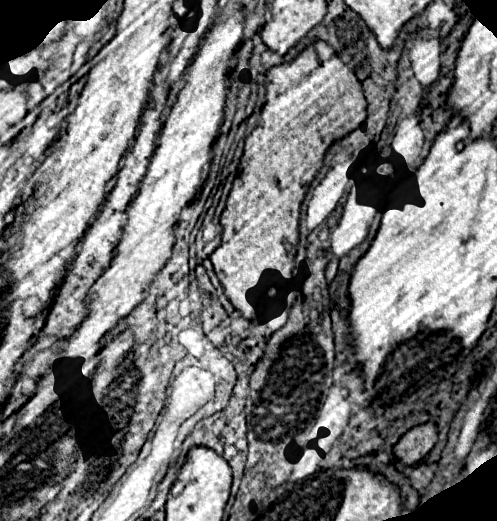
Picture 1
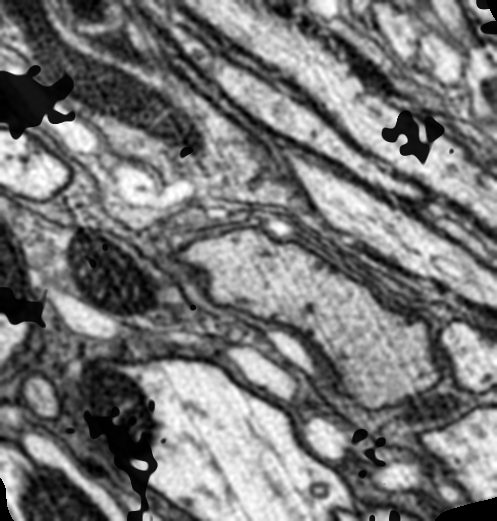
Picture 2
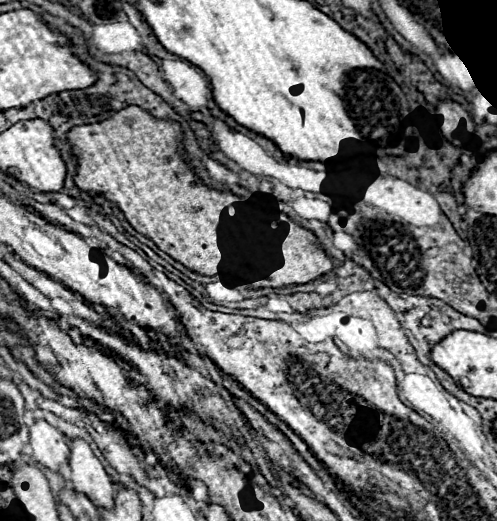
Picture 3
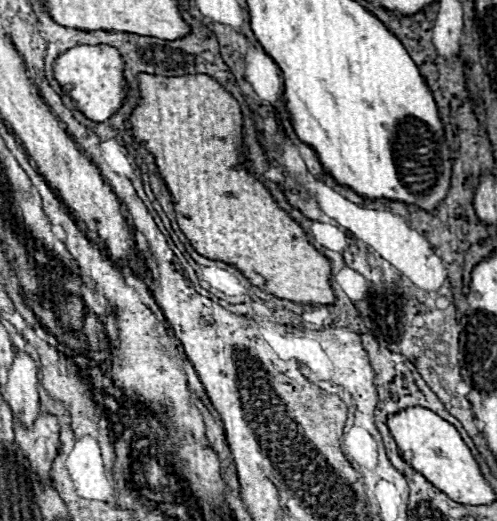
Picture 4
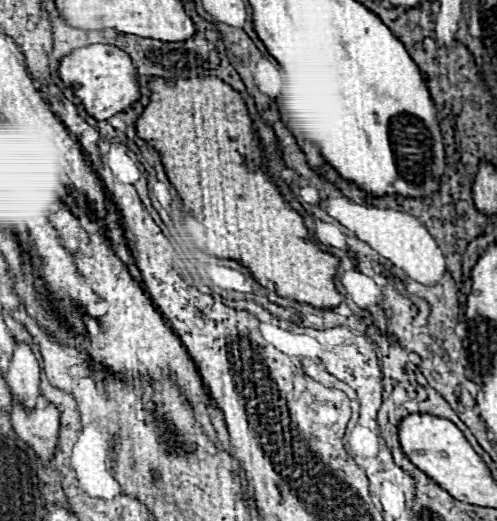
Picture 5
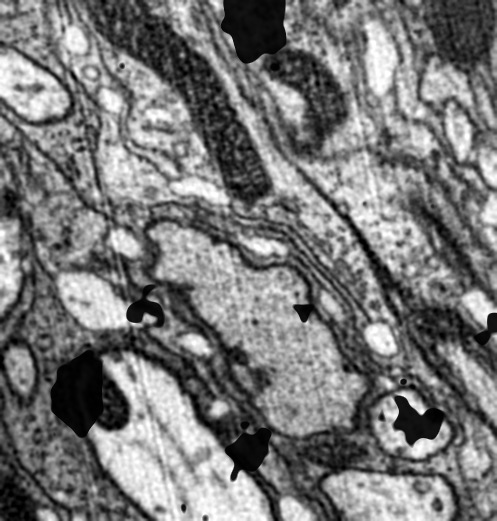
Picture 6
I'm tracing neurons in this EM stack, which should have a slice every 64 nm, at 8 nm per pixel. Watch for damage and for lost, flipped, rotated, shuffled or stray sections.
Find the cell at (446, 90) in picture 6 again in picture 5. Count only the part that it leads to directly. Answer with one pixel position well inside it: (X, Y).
(38, 427)

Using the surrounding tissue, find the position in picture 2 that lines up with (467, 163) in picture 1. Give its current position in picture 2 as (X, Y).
(301, 494)

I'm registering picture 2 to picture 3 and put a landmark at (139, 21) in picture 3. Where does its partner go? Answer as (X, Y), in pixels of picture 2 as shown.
(365, 497)

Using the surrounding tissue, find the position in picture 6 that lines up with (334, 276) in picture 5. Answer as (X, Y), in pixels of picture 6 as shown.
(162, 255)

